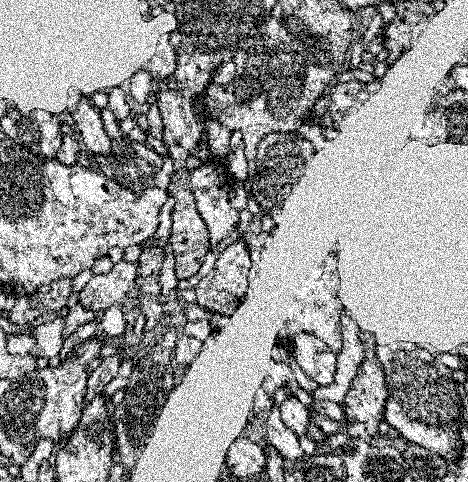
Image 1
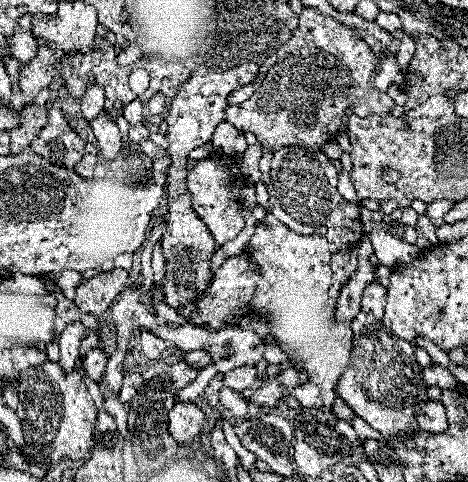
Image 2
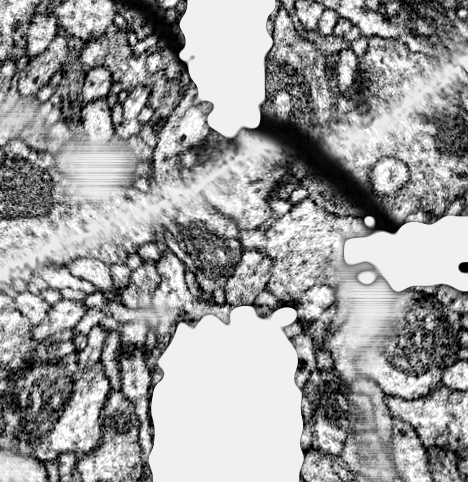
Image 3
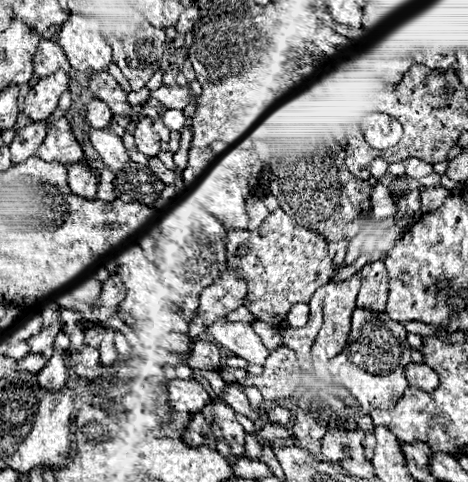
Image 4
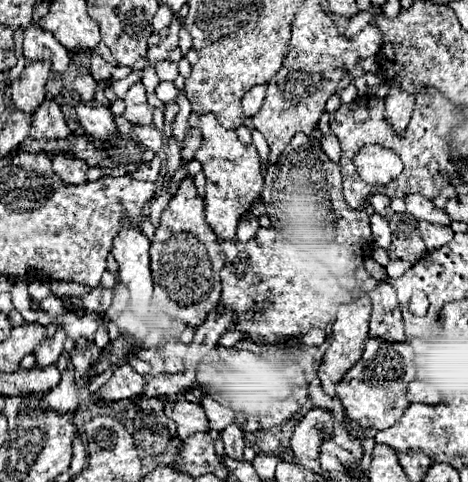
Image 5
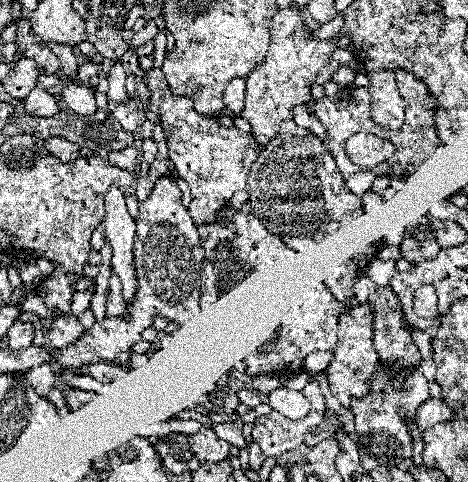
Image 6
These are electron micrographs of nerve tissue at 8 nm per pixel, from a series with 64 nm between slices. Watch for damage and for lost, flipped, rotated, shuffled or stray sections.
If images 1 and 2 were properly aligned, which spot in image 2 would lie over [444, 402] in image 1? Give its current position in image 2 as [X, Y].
[404, 384]

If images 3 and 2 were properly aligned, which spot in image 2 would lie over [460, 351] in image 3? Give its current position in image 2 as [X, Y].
[421, 388]

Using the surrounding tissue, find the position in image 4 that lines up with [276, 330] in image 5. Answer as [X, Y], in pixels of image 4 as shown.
[269, 312]

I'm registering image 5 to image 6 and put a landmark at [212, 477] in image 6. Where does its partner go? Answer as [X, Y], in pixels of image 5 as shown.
[188, 449]

